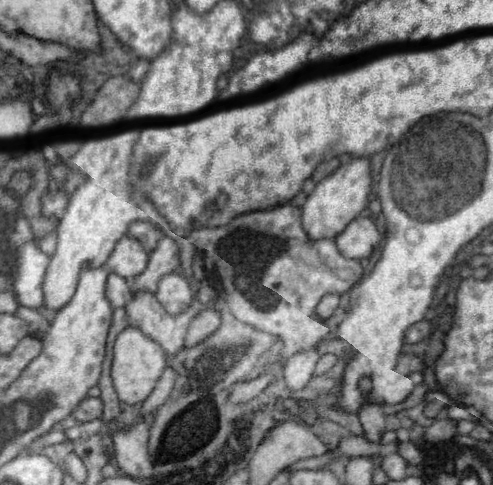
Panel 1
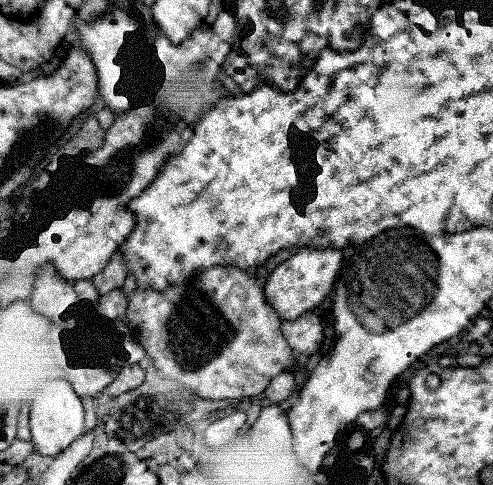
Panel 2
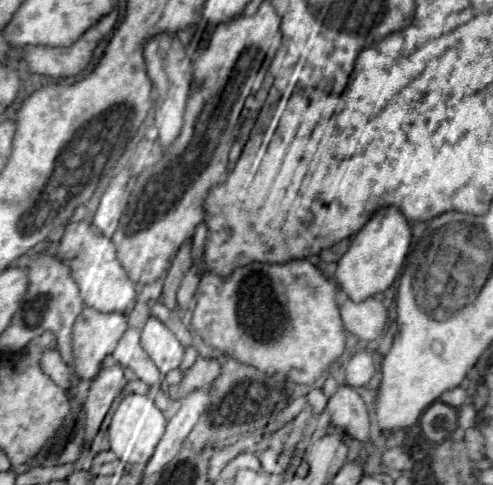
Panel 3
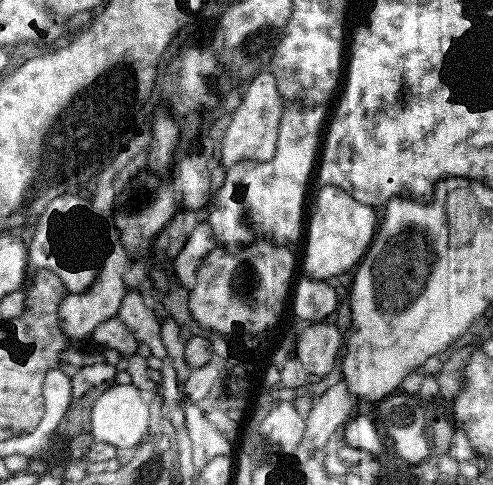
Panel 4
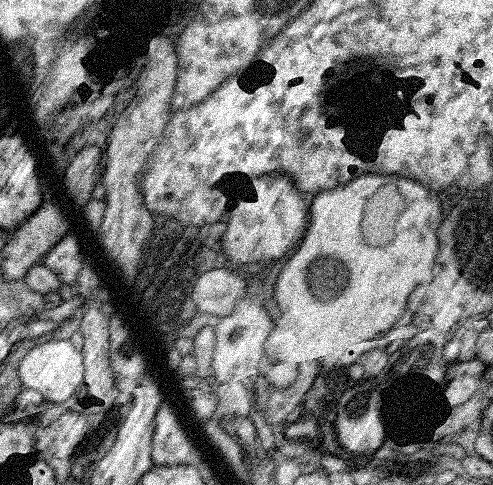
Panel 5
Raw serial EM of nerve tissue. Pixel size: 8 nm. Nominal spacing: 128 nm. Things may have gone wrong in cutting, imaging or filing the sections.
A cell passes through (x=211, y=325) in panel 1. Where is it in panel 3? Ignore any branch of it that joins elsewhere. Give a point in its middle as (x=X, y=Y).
(x=207, y=370)

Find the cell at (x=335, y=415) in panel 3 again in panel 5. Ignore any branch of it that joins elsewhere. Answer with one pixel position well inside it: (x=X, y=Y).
(x=205, y=342)

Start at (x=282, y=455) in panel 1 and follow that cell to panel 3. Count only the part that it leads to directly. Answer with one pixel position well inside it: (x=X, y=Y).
(x=268, y=458)

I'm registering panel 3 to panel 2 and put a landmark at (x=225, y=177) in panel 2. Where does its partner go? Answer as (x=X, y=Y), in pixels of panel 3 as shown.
(x=279, y=175)

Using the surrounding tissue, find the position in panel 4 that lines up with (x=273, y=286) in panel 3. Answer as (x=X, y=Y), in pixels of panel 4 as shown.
(x=263, y=283)

